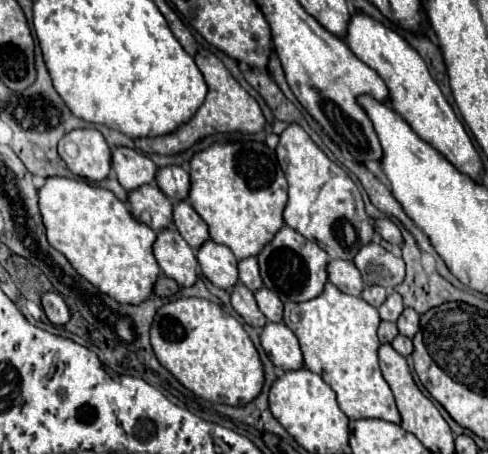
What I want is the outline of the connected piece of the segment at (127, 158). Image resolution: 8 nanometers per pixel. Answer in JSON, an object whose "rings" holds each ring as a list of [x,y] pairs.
{"rings":[[[118,146],[112,150],[112,168],[118,176],[118,182],[126,190],[134,190],[142,184],[150,184],[156,176],[156,164],[142,152]]]}

